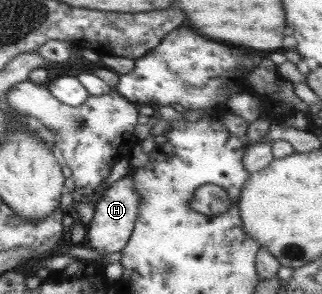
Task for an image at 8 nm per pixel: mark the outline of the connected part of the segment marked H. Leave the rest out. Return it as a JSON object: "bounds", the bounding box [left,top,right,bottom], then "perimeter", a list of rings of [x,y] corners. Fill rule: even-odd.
{"bounds":[87,169,139,255],"perimeter":[[[131,169],[127,175],[121,177],[106,188],[94,205],[93,219],[87,226],[87,242],[91,249],[104,255],[120,252],[129,241],[134,223],[137,221],[139,209],[139,195],[134,190],[134,176]]]}

